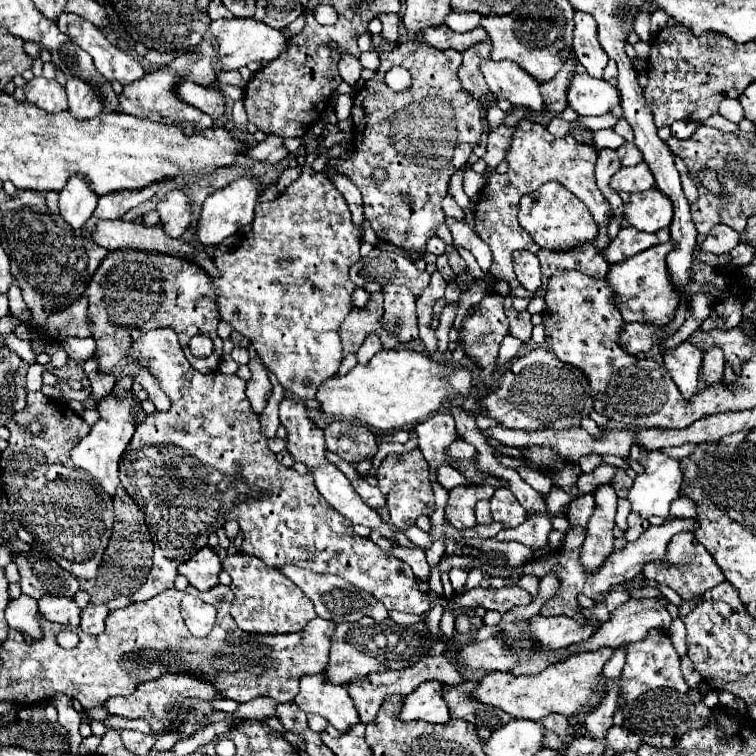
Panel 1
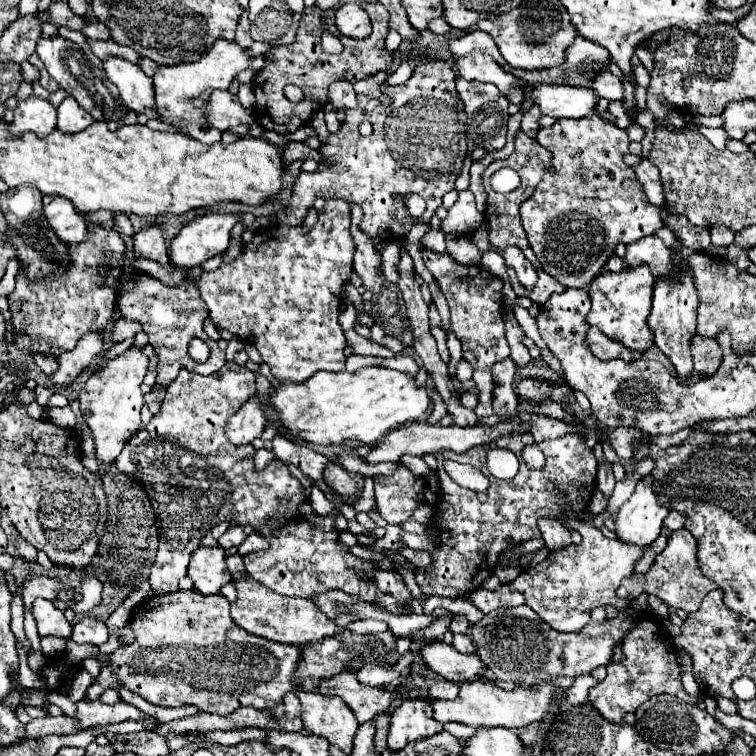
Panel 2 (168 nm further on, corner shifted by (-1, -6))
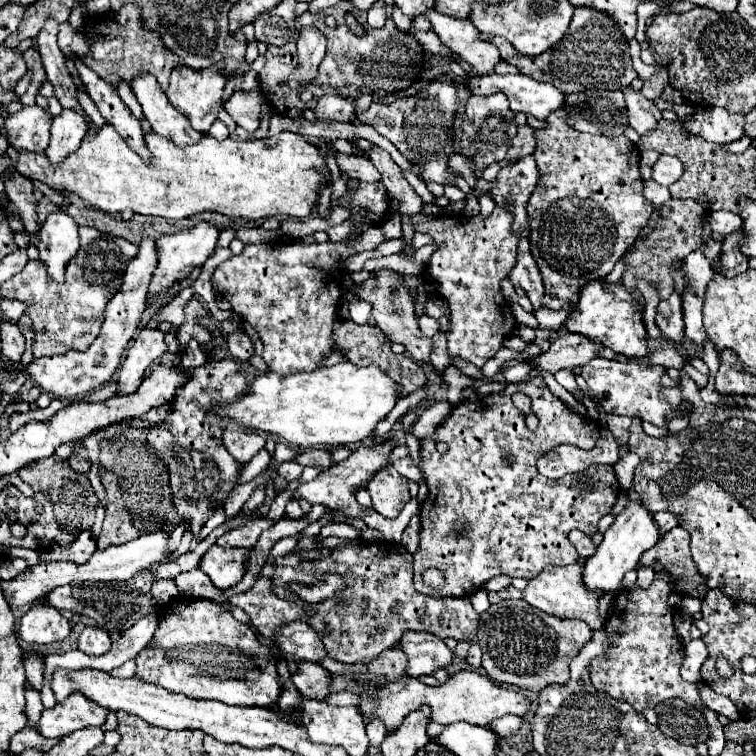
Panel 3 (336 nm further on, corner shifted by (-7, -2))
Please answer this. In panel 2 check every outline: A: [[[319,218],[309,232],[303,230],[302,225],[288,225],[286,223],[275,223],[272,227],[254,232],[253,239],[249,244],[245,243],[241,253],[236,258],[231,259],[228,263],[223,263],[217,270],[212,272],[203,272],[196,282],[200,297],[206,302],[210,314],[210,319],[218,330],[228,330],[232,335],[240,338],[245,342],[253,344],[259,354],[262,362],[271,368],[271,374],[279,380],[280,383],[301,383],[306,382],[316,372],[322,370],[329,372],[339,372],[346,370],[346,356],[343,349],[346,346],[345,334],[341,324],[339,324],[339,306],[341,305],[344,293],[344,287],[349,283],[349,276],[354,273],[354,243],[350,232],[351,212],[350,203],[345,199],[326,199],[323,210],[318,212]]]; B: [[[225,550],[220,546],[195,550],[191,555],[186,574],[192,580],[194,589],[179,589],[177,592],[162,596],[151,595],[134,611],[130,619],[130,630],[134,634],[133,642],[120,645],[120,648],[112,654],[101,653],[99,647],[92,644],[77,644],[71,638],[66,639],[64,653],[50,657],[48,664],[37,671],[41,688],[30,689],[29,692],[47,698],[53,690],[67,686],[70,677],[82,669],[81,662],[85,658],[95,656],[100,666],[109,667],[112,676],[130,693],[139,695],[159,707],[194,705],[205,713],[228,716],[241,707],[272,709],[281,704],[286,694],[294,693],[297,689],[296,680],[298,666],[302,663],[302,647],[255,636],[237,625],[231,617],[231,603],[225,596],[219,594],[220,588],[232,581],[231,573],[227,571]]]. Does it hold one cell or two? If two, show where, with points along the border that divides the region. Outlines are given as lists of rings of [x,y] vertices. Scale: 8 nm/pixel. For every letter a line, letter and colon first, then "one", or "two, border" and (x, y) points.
A: one
B: two, border (194, 588), (205, 595), (218, 594)

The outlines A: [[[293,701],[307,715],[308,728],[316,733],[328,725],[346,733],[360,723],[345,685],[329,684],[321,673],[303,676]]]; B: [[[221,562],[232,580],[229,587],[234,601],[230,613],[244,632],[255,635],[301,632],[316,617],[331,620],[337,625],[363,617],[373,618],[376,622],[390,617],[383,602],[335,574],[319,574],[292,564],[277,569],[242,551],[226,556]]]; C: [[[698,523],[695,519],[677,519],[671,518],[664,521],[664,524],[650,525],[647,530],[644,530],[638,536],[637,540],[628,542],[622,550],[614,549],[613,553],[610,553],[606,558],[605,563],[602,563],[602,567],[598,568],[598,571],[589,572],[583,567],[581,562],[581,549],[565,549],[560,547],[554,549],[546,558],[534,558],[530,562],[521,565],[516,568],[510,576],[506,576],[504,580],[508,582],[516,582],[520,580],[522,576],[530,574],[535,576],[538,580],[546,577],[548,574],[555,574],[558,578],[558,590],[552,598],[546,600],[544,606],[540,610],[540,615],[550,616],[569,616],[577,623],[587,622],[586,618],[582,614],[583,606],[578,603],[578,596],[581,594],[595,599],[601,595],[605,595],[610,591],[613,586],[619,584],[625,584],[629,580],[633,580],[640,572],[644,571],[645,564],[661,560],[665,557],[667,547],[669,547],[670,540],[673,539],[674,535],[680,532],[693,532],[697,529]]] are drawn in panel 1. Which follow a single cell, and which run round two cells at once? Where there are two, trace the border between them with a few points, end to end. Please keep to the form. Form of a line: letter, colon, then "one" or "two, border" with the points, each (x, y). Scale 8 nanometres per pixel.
A: two, border (306, 714), (308, 712), (318, 713), (329, 724)
B: two, border (281, 569), (311, 601), (317, 616)
C: one

